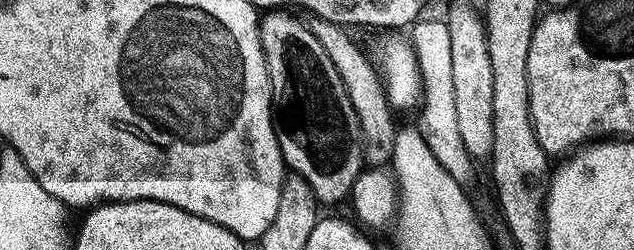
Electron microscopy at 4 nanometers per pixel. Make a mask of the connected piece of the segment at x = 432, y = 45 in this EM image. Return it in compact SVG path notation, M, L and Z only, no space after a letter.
M419 19L409 26L408 40L418 57L418 70L422 76L422 121L420 128L424 141L435 155L437 162L458 182L466 183L474 173L475 158L460 139L460 126L456 123L456 91L452 91L452 39L445 20Z

